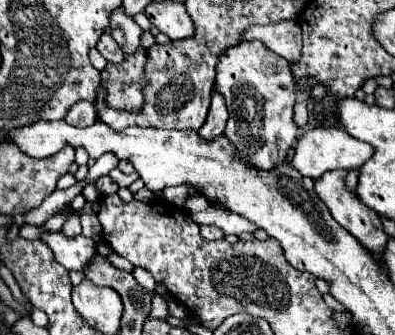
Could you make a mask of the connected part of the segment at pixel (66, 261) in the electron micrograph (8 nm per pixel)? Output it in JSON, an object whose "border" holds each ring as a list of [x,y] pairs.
{"border":[[[42,232],[40,240],[54,252],[58,264],[66,270],[86,270],[86,262],[96,254],[96,240],[82,234],[66,238],[62,232]]]}

